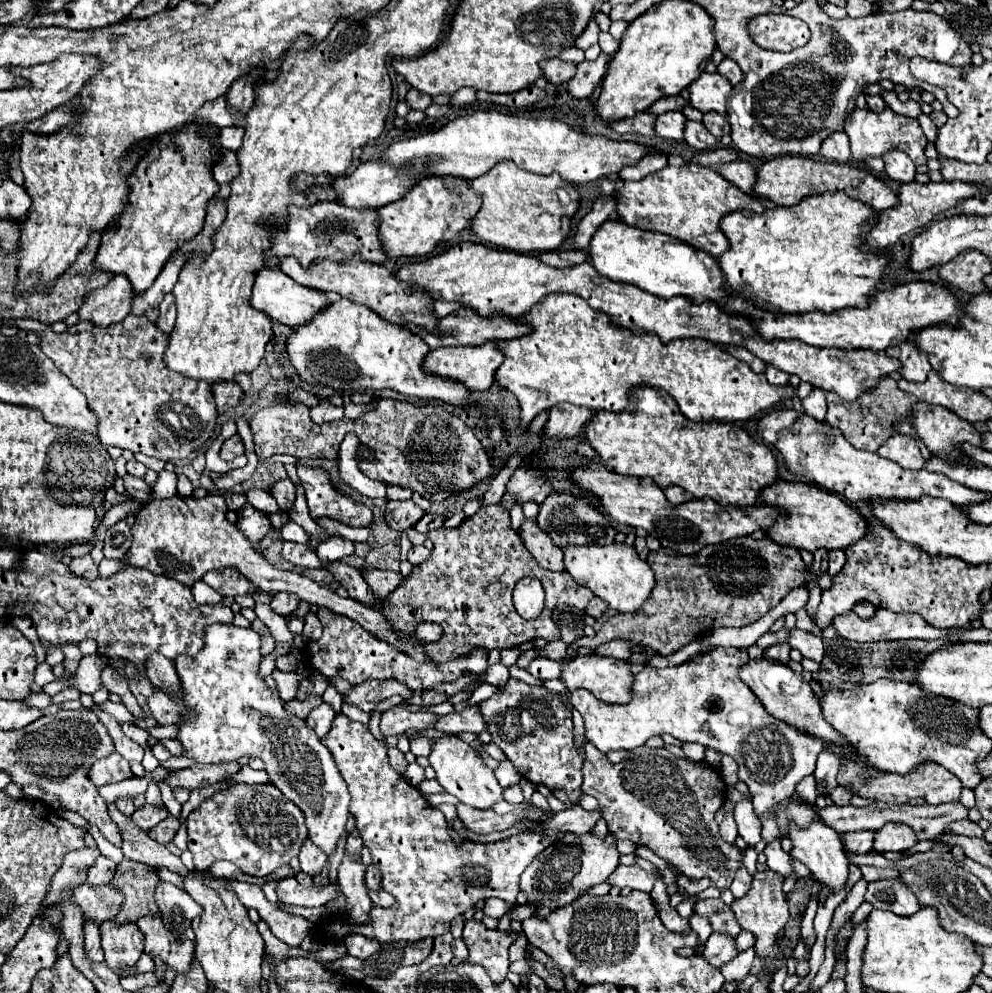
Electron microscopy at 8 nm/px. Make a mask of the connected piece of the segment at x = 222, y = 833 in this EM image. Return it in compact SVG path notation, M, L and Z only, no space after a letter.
M233 783L229 789L221 789L213 797L203 799L187 819L187 833L189 851L193 853L197 869L207 869L215 861L225 859L253 877L267 877L275 869L289 865L307 841L303 811L285 799L271 783Z

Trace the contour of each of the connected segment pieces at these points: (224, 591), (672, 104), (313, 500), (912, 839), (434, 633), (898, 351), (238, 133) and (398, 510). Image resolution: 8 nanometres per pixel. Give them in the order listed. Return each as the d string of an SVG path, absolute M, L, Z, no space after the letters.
M221 569L221 571L213 571L207 573L203 577L203 581L213 587L217 593L221 593L223 597L235 597L235 595L253 595L257 593L253 589L253 585L243 579L241 573L237 573L235 569Z
M677 95L677 97L663 97L663 99L655 101L649 111L655 113L655 115L661 115L661 113L667 113L667 111L683 111L687 105L689 105L689 101L683 99L681 95Z
M297 465L297 473L301 477L301 485L305 489L305 499L309 505L311 519L337 519L351 527L369 525L373 521L373 511L341 493L333 481L329 471L323 467L307 467Z
M887 823L875 831L873 849L881 851L881 853L885 853L885 851L907 851L915 843L917 843L917 837L911 831L911 827L901 825L901 823Z
M423 621L423 623L417 623L417 625L415 625L415 637L417 637L419 641L433 643L433 641L437 641L437 639L441 637L441 629L437 627L437 623L427 623L427 621Z
M905 341L901 345L895 345L895 347L889 347L885 353L889 357L895 357L895 359L901 361L899 373L907 381L925 381L927 379L927 373L931 371L927 355L917 351L915 345L911 345L909 341Z
M225 127L221 135L215 139L215 147L219 147L221 155L227 149L237 151L241 147L241 139L243 139L243 127Z
M389 501L385 509L385 521L395 531L413 527L423 515L423 509L419 509L413 501Z

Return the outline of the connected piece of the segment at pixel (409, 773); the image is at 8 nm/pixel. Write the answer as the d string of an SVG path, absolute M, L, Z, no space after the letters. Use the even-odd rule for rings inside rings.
M411 763L409 767L407 767L407 771L405 771L405 775L403 775L413 787L417 787L423 779L425 779L425 771L423 771L423 767L419 767L417 763Z

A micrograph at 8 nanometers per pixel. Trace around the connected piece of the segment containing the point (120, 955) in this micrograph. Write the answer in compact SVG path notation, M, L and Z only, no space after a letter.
M105 921L101 925L101 937L105 963L119 977L127 967L135 967L139 957L143 955L143 935L133 923L119 927L115 925L115 921Z

